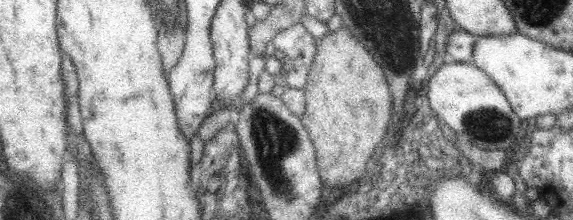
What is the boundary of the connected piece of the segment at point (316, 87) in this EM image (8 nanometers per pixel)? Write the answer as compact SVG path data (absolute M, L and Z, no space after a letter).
M339 28L336 31L328 31L318 41L317 54L311 65L304 92L307 98L307 112L301 117L314 140L318 152L318 169L325 180L324 184L329 188L337 186L337 188L349 189L349 184L353 184L355 178L361 178L365 174L369 158L373 156L377 146L381 148L381 142L389 132L394 94L386 73L371 52L363 46L363 42L351 34L349 28Z

